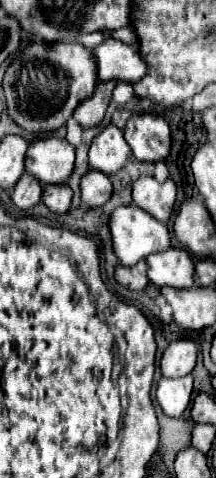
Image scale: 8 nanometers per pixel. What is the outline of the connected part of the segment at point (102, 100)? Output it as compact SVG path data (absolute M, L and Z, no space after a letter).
M113 79L113 81L101 81L101 83L97 85L95 93L93 93L87 101L79 103L79 107L77 107L75 113L73 113L73 119L75 119L83 129L95 127L95 125L99 125L99 123L103 121L103 115L105 115L105 111L107 111L107 105L109 105L109 101L111 101L111 93L113 93L115 85L117 85L115 79Z

